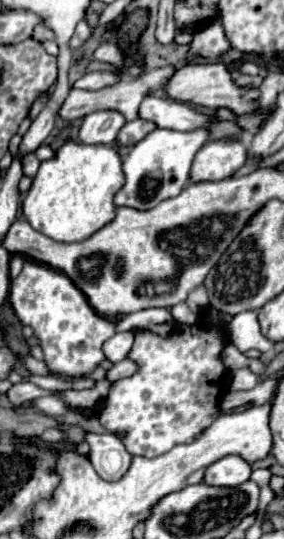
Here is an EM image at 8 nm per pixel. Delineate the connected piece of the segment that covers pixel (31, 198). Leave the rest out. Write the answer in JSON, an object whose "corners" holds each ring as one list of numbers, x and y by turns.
{"corners":[[66,141,52,159,42,161,22,203,28,223,54,241,84,241,114,217,114,193,122,189,122,161,114,145,84,145]]}

